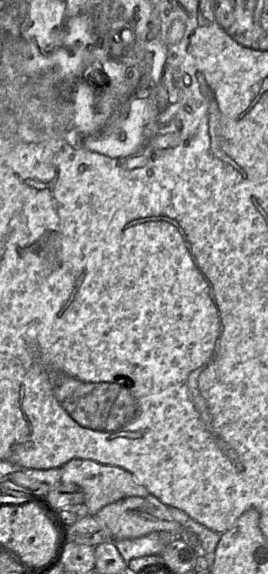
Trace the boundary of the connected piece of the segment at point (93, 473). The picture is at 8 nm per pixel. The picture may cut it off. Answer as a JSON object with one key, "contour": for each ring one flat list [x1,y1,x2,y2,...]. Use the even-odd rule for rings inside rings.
{"contour":[[71,459,61,467,61,483,75,484,84,493,84,503,89,515,95,516,104,506,125,499,127,497,146,497,148,489,138,483,127,470,109,464,102,464,89,459]]}

